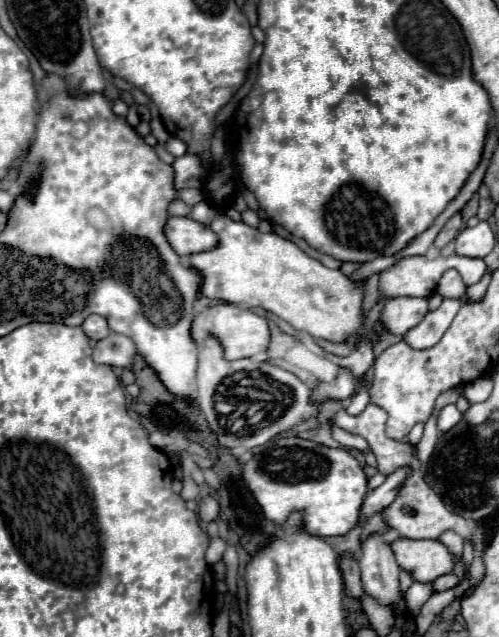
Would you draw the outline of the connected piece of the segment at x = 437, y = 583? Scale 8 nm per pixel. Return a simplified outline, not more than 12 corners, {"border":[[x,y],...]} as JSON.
{"border":[[453,573],[433,581],[433,591],[451,589],[459,583]]}

